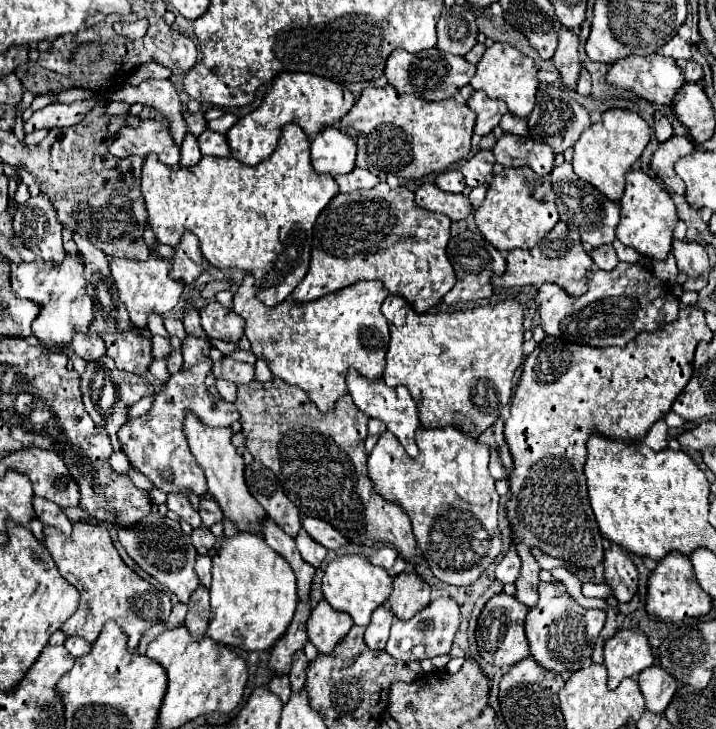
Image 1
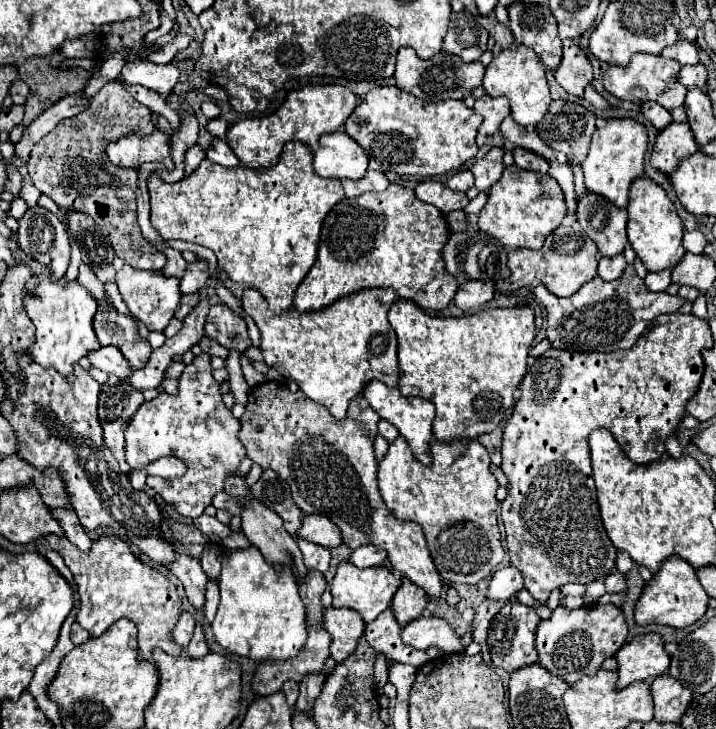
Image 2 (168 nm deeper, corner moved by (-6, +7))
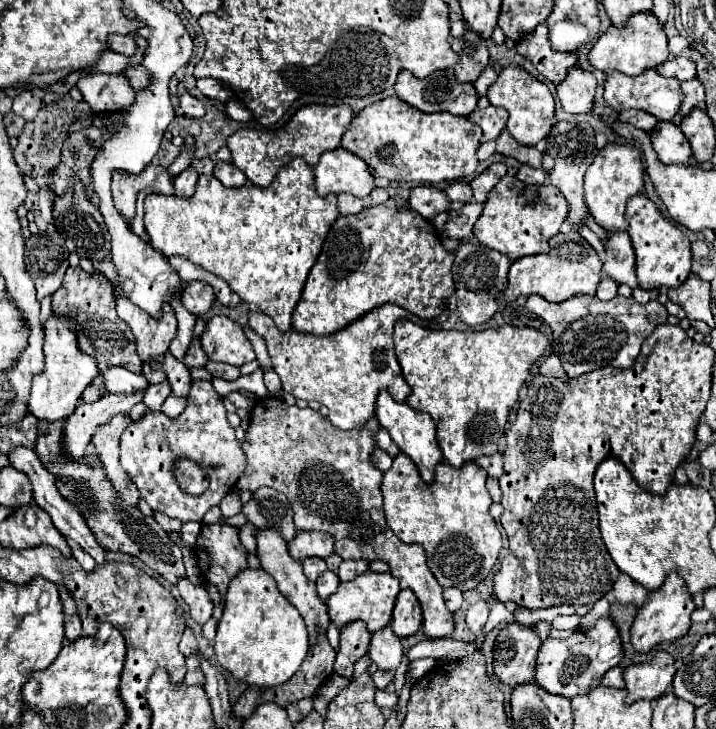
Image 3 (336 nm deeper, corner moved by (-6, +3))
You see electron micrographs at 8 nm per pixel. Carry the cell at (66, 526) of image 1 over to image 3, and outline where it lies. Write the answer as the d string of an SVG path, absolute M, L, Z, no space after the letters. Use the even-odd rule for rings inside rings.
M66 538L66 542L68 542L68 546L72 548L72 556L80 562L80 566L82 566L86 572L90 572L90 570L96 566L96 562L92 560L92 556L90 556L88 552L84 552L78 542L72 542L72 538Z

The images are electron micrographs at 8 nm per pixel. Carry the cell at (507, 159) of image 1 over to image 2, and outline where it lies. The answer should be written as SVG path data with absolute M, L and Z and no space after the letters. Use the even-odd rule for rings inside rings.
M516 148L512 154L514 154L514 162L516 162L516 166L520 166L522 170L532 170L532 172L546 174L548 168L550 168L548 162L546 162L544 158L536 156L536 154L532 154L532 152L524 150L524 148Z

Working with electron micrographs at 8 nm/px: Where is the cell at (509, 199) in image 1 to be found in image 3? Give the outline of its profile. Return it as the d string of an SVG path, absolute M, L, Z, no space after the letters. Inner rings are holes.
M502 176L498 180L498 184L492 188L492 192L488 194L488 200L484 202L484 212L482 216L476 220L474 224L474 236L488 248L498 250L508 254L508 258L518 260L522 256L530 256L530 254L542 254L548 252L548 240L560 232L562 222L568 216L568 202L564 202L564 194L560 194L560 190L556 190L556 186L550 184L534 184L528 186L524 182L520 182L516 176Z

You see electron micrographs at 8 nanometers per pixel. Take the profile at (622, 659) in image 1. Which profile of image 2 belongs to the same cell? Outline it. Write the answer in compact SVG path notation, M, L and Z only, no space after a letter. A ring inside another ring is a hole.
M658 634L636 636L632 642L624 644L616 654L618 660L618 690L630 686L632 682L654 680L664 674L670 666L670 656Z

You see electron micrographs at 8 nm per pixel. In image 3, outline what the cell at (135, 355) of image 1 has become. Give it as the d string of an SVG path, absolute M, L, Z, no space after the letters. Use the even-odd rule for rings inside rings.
M80 266L70 268L64 276L62 286L52 296L52 310L54 312L68 312L78 322L78 342L80 350L92 354L98 362L100 370L108 366L122 366L132 372L142 372L142 360L136 354L134 334L130 326L118 318L112 284L102 276L90 276Z

